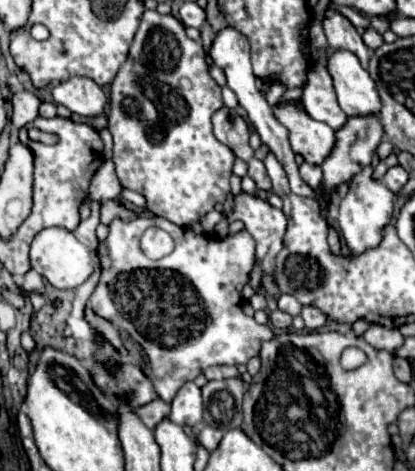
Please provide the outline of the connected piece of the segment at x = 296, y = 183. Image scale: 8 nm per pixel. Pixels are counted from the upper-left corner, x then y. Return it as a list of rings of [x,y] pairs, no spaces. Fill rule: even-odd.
[[[226,27],[226,29],[222,29],[222,31],[216,35],[216,39],[214,39],[212,49],[210,49],[208,55],[212,57],[214,65],[218,65],[218,67],[224,71],[228,87],[236,93],[240,107],[248,113],[248,119],[252,121],[254,129],[258,131],[262,143],[266,143],[266,145],[270,147],[270,151],[276,155],[276,159],[282,163],[282,167],[284,167],[284,171],[286,171],[286,175],[288,175],[288,179],[290,179],[290,189],[292,189],[292,193],[296,193],[296,195],[300,195],[300,197],[316,197],[314,189],[308,187],[308,183],[304,183],[304,181],[300,179],[300,175],[298,175],[298,165],[296,165],[296,161],[294,161],[294,151],[292,151],[292,147],[290,147],[290,143],[288,143],[288,131],[276,121],[276,117],[272,115],[272,107],[268,105],[266,97],[264,97],[264,95],[260,93],[260,89],[256,87],[256,75],[252,73],[250,45],[248,45],[246,37],[244,37],[240,31],[232,29],[232,27]]]

